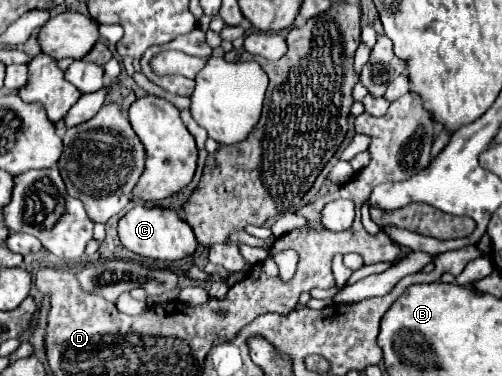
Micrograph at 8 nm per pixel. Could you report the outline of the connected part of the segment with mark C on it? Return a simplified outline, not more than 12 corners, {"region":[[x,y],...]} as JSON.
{"region":[[136,206],[118,220],[124,248],[154,260],[196,250],[176,210]]}

